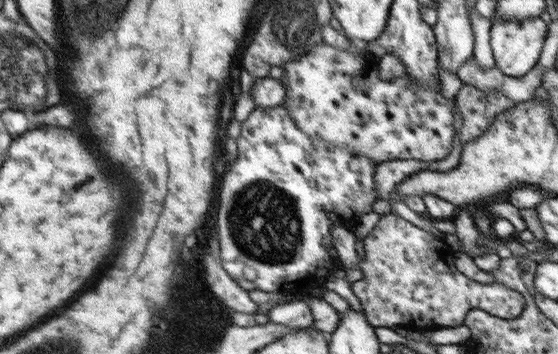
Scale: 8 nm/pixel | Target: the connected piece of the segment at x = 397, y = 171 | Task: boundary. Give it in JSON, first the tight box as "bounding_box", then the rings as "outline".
{"bounding_box":[374,159,429,200],"outline":[[[398,159],[379,163],[374,172],[376,195],[380,200],[390,199],[389,192],[395,189],[400,182],[408,179],[420,170],[428,169],[429,162],[420,159]]]}

